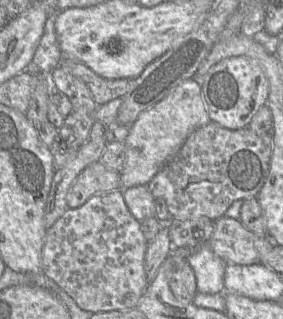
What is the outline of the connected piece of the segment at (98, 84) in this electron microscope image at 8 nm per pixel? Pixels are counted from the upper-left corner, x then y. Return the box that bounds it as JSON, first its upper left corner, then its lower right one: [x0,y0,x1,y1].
[58,57,130,105]

